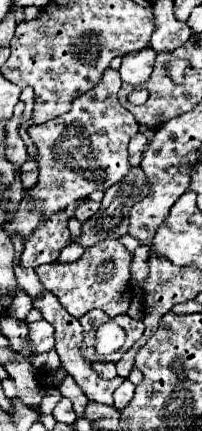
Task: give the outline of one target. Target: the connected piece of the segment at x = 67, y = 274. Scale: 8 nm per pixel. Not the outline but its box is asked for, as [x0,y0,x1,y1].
[36,240,132,318]

